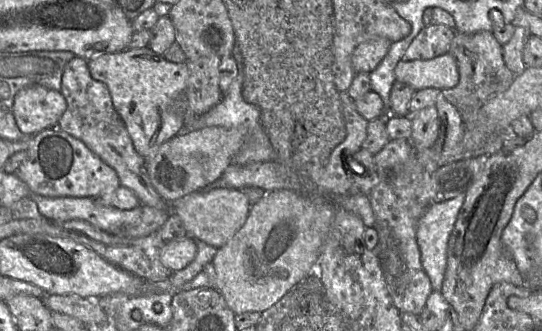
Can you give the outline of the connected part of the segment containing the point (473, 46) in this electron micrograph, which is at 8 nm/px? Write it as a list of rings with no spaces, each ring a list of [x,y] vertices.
[[[488,31],[466,34],[456,32],[449,53],[456,59],[459,82],[449,89],[441,90],[442,97],[454,105],[463,122],[469,120],[490,99],[506,91],[515,79],[503,58],[503,47]]]

